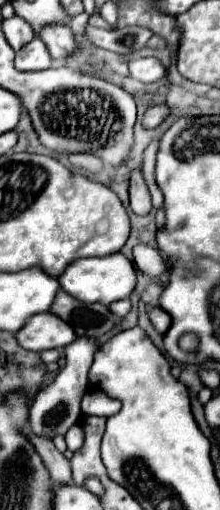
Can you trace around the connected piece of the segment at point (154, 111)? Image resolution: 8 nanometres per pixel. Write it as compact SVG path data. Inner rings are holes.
M157 104L157 106L151 106L145 114L143 114L143 128L145 130L151 130L151 128L157 128L169 114L169 106L167 104Z

